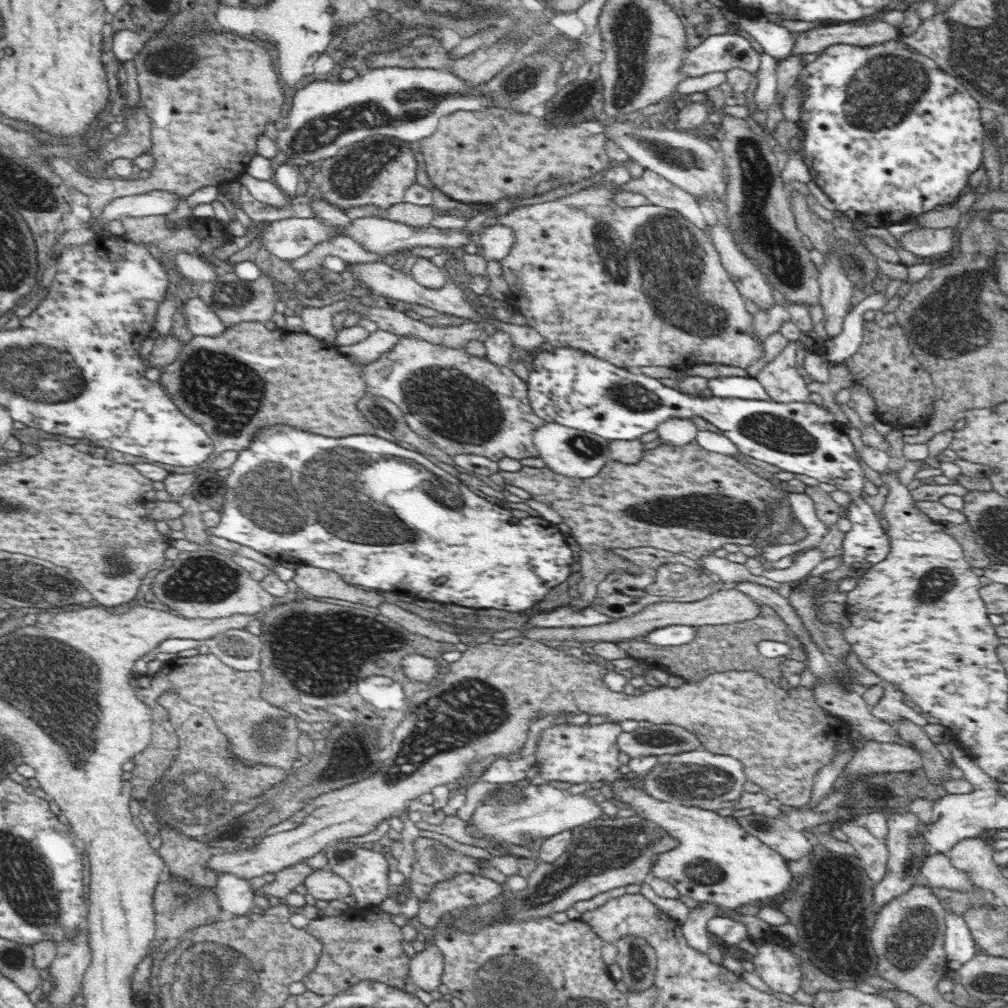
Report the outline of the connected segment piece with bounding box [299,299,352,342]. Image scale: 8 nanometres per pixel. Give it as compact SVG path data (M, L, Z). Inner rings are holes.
M350 299L339 300L321 308L305 307L300 312L303 320L303 332L320 338L321 341L332 342L336 338L337 331L334 329L332 318L334 313L345 311L350 307Z

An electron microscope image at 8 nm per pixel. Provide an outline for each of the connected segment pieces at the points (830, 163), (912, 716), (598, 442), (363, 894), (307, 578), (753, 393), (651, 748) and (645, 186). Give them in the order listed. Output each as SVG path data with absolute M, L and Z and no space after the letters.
M900 38L865 47L842 43L828 46L818 52L817 57L800 71L796 81L801 84L802 118L799 123L804 126L802 131L804 132L804 163L816 185L836 205L836 211L844 213L852 220L855 218L866 220L872 214L878 216L878 214L892 214L892 212L900 212L900 218L902 218L902 214L919 215L932 211L938 205L954 203L968 189L970 175L983 164L983 142L987 126L983 124L978 101L968 93L960 81L956 81L956 78L940 69L934 60L904 45Z
M891 683L884 684L883 687L883 697L875 706L871 707L870 713L873 716L880 718L880 720L890 724L892 727L900 719L908 719L920 727L928 724L924 717L919 716L914 709L904 703L903 700L908 698L908 696L900 691L898 687L894 687Z
M546 423L536 429L533 442L538 449L538 457L544 460L546 467L570 478L592 478L602 470L607 460L611 459L609 442L604 438L558 423Z
M338 840L328 843L322 850L327 858L325 871L340 875L351 887L356 904L359 908L380 905L393 894L393 887L388 879L388 861L378 848L366 849L358 843Z
M300 566L294 570L296 576L291 582L296 582L298 590L304 590L318 598L338 598L351 603L364 604L364 606L378 609L385 602L382 595L367 588L357 588L344 582L334 571L320 570L314 566Z
M756 377L710 378L707 388L712 391L714 397L773 401L772 397L768 395L768 391L760 385L760 381Z
M652 724L652 728L638 727L635 731L622 732L617 739L620 752L632 759L647 756L683 754L702 747L692 731L676 724Z
M645 170L640 178L631 179L625 184L624 188L620 188L620 190L642 194L648 199L648 205L660 206L664 209L672 210L699 228L702 225L707 227L706 220L704 220L704 214L702 214L702 210L700 210L701 206L698 205L696 198L692 194L686 192L686 190L676 186L676 183L668 181L652 170Z

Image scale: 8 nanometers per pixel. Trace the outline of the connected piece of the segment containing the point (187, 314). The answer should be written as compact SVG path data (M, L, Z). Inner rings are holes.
M194 295L183 303L183 317L194 335L213 337L226 330L213 310L200 297Z

